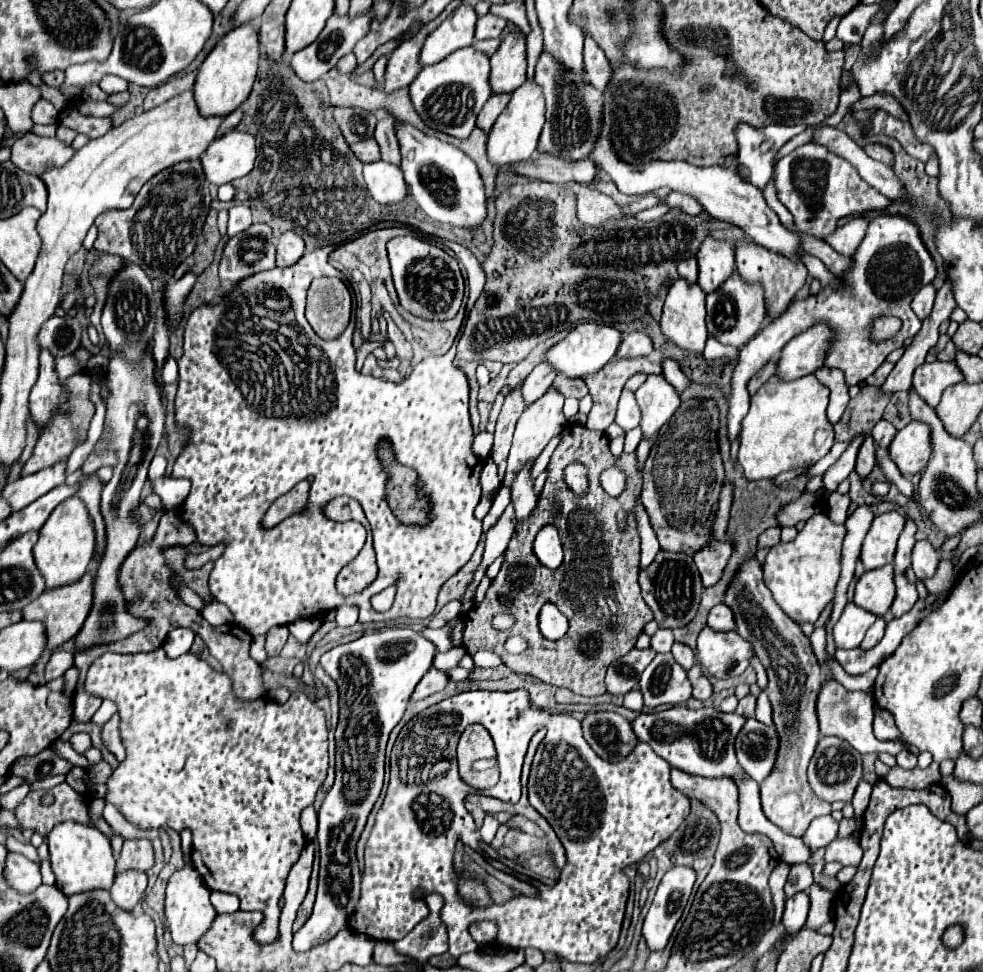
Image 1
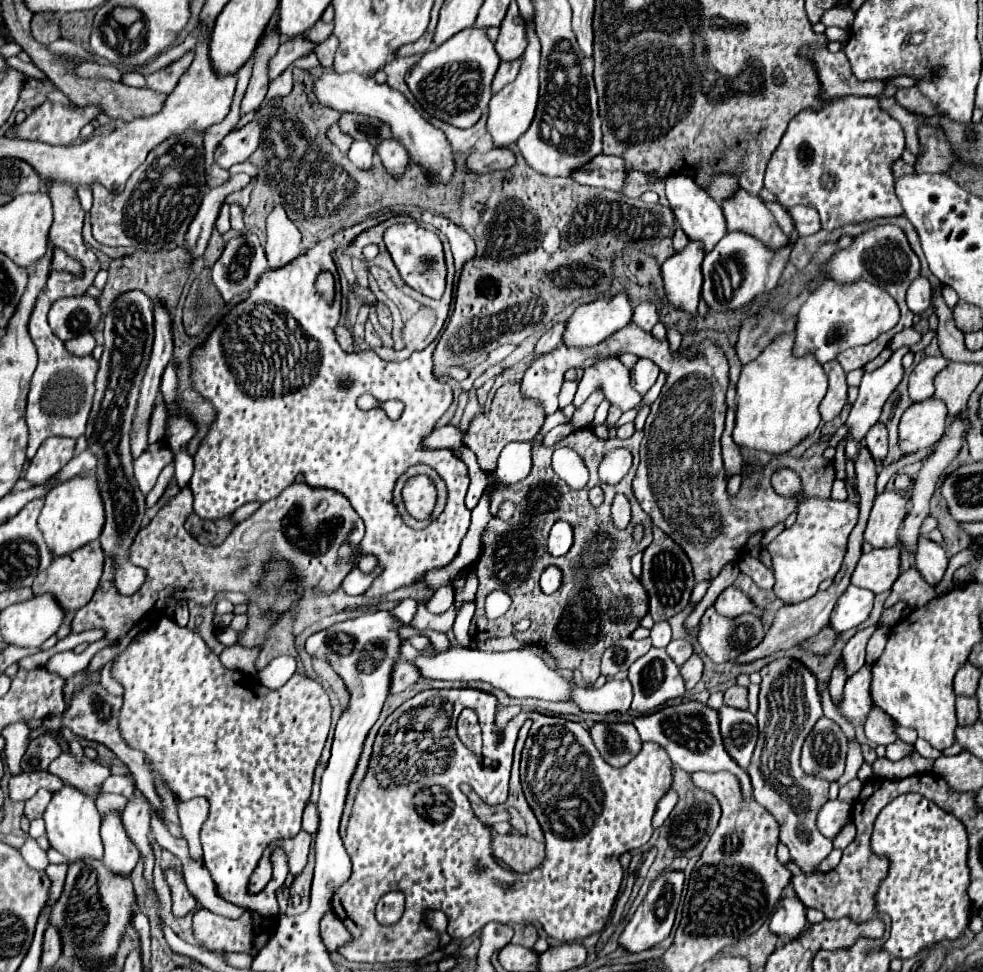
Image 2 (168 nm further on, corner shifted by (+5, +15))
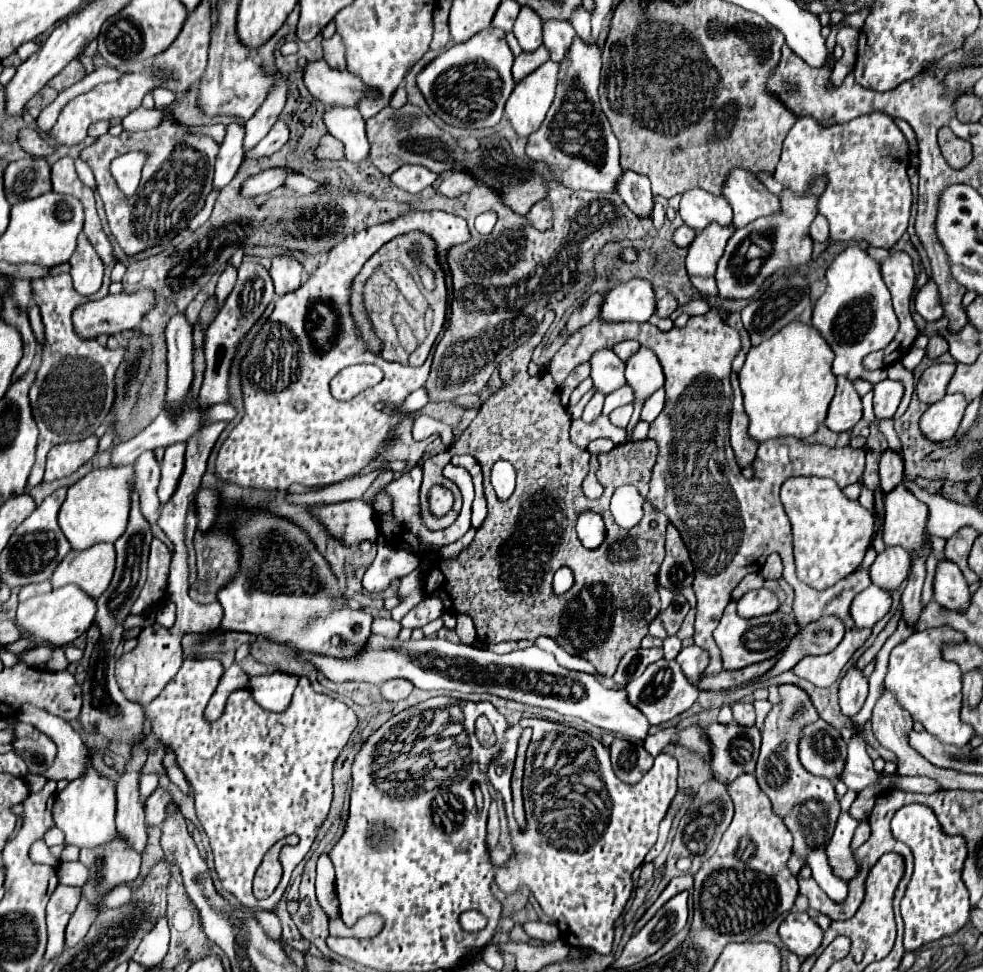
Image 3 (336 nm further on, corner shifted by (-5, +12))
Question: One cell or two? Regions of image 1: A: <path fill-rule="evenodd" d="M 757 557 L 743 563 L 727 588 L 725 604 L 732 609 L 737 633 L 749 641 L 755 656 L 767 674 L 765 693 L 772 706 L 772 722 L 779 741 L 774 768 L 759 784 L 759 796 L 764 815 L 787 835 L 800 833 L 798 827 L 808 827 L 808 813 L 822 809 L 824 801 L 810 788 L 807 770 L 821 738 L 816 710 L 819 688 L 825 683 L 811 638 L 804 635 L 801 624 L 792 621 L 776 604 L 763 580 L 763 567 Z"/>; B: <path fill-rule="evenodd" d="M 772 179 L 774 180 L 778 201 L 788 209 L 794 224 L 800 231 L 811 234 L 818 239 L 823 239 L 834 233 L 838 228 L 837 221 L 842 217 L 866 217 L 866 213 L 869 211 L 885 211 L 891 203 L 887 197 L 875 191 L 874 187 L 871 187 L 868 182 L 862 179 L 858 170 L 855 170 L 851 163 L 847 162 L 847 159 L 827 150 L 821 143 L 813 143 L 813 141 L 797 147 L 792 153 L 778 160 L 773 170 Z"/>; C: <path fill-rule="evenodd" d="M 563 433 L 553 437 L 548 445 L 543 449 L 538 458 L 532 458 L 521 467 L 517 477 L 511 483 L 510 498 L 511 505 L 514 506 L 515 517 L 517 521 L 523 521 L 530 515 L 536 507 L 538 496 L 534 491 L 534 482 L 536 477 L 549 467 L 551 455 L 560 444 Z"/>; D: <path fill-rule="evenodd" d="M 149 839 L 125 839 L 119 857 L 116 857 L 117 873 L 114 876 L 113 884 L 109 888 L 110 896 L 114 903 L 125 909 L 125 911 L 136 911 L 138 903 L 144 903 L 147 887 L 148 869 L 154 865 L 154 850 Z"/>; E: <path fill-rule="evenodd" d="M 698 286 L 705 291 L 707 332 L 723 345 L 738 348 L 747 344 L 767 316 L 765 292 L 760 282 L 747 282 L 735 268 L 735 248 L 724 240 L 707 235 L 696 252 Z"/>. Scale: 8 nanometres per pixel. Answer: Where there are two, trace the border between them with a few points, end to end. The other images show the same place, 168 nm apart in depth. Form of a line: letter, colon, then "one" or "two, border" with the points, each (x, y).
A: one
B: one
C: two, border (536, 458), (529, 469), (530, 476), (534, 481)
D: two, border (117, 872), (128, 869), (143, 870), (145, 872)
E: two, border (735, 270), (715, 290), (706, 294)

